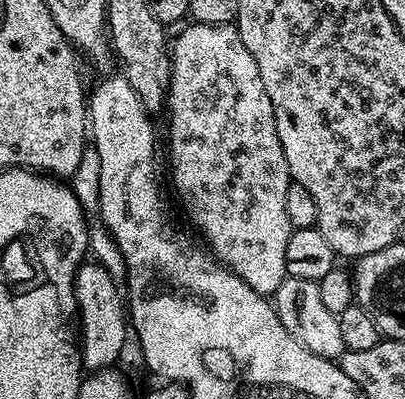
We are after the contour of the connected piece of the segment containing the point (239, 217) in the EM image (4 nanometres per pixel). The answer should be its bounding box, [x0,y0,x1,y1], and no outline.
[167,22,294,296]

